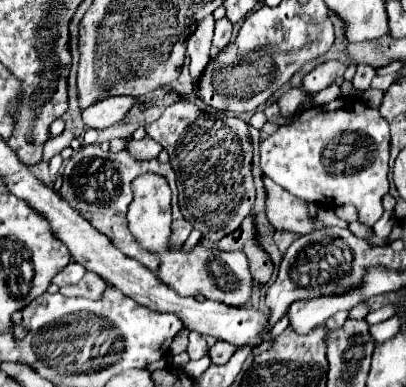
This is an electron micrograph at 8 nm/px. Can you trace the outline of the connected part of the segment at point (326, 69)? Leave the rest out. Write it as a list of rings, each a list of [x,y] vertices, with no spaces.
[[[328,60],[328,62],[322,62],[318,64],[310,74],[304,76],[304,82],[302,82],[302,88],[308,90],[310,94],[316,94],[324,88],[328,88],[338,76],[342,76],[346,72],[346,64],[340,62],[340,60]]]

